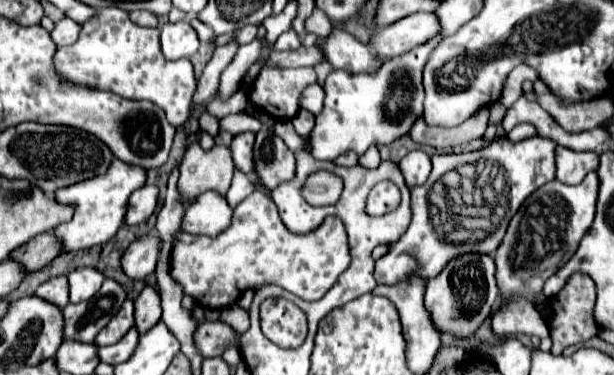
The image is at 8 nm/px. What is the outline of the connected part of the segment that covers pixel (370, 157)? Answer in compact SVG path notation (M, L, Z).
M370 147L366 153L364 153L364 157L360 157L360 165L362 167L370 167L370 169L376 169L378 165L380 165L380 153L378 153L378 149L376 147Z

